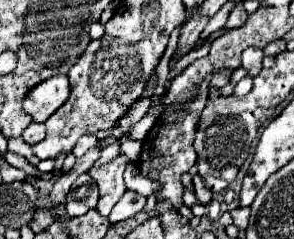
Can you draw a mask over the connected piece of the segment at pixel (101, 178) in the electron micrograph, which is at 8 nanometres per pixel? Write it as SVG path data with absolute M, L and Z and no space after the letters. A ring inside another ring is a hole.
M118 155L112 163L90 171L90 177L98 183L98 189L100 189L100 199L98 199L96 211L104 217L110 215L112 207L120 201L120 197L126 191L124 177L122 177L126 165L128 165L128 159L124 155Z

